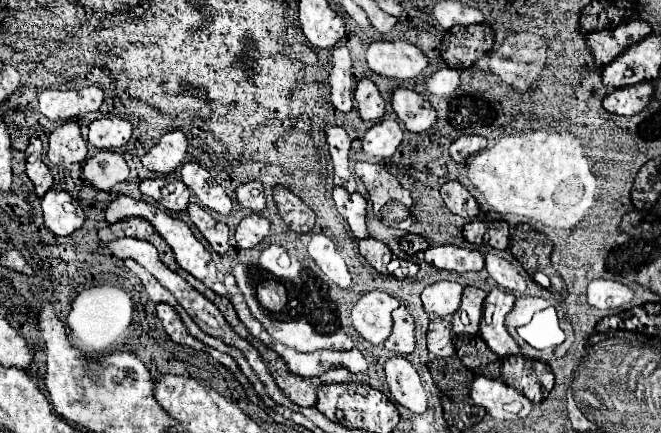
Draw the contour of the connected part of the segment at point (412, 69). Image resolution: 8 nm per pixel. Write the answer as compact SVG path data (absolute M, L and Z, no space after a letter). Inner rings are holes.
M384 40L370 44L366 60L370 70L374 70L376 74L396 80L416 78L430 64L428 56L418 46L404 40L392 40L392 42Z

